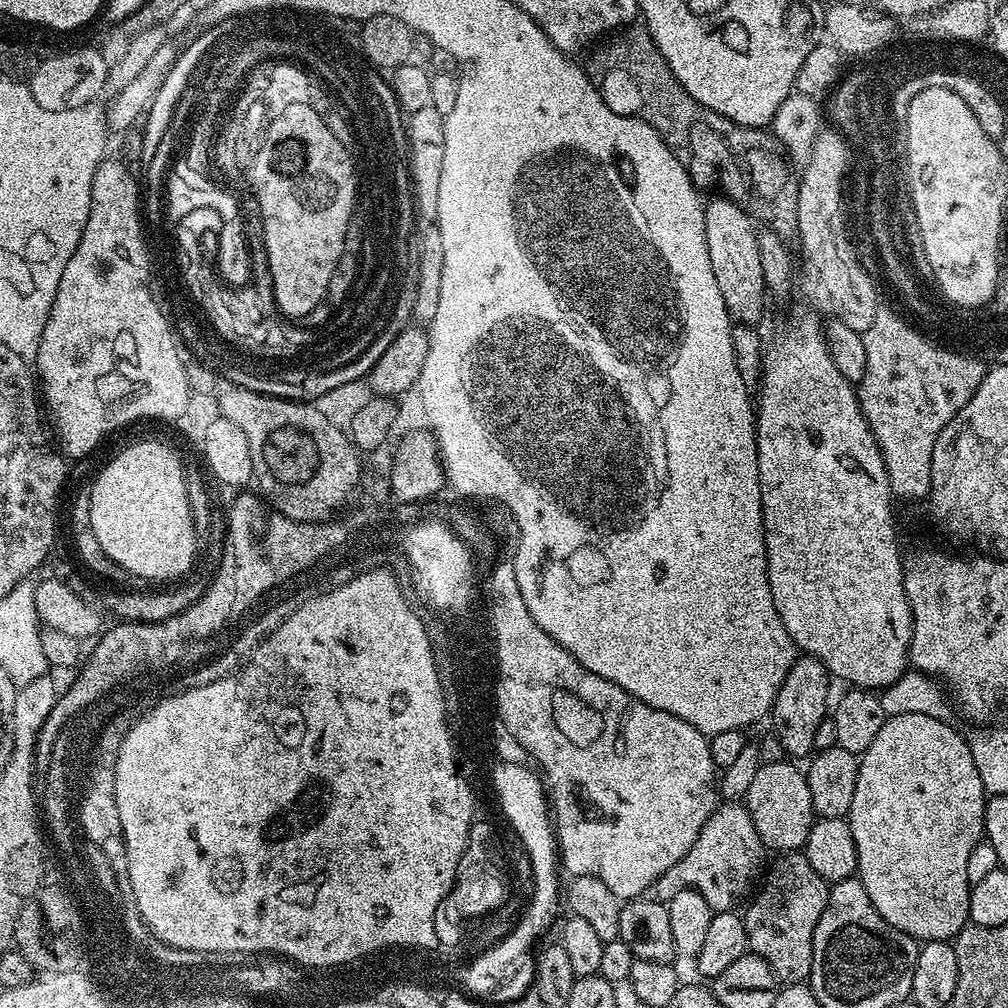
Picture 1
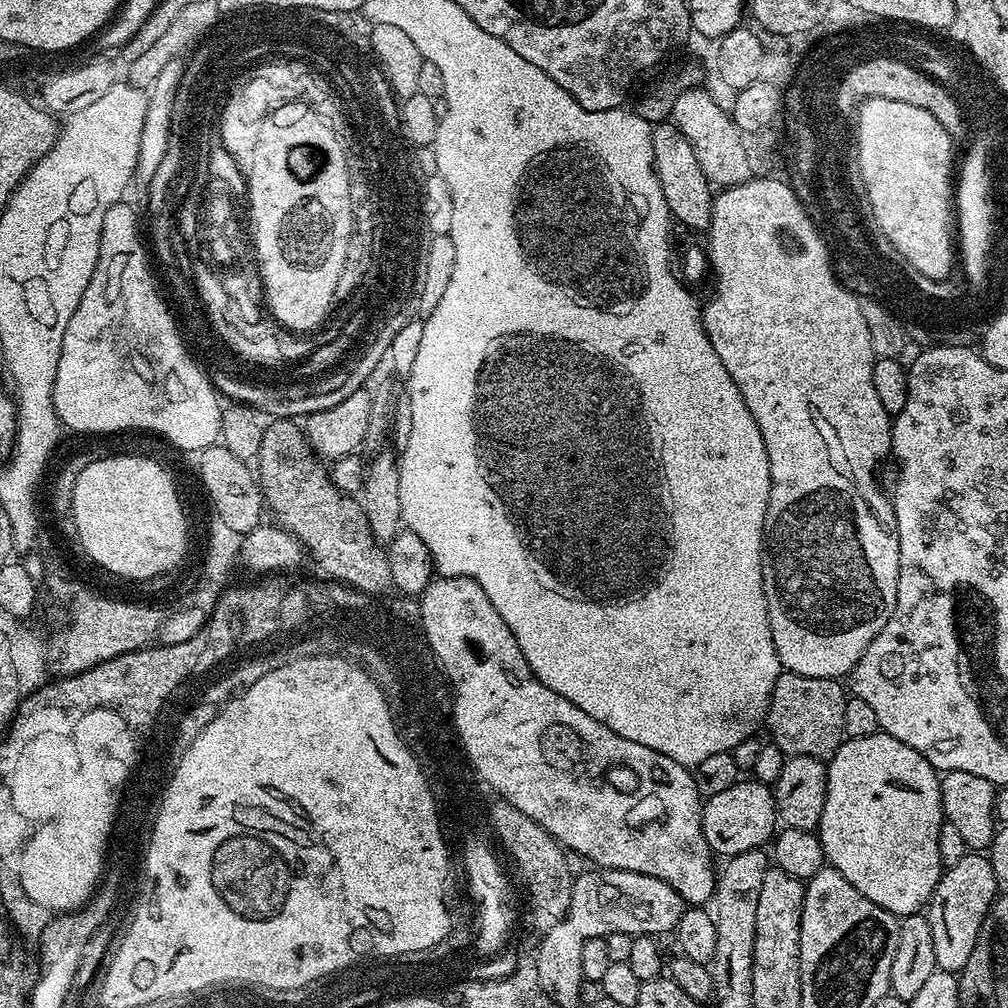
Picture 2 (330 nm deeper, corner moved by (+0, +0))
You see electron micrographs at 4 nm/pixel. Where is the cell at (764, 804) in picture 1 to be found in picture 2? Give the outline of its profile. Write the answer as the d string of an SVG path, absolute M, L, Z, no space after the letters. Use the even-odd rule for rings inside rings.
M741 778L734 786L730 786L730 790L707 797L703 801L700 817L706 842L720 858L737 856L755 848L763 849L778 828L773 789L755 778Z

